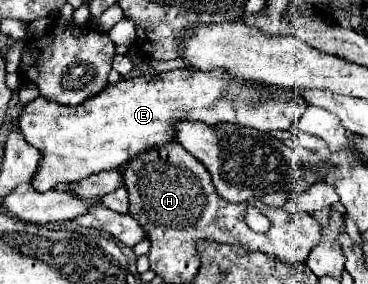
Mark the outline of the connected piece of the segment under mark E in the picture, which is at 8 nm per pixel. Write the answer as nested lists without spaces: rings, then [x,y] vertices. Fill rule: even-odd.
[[[170,70],[154,78],[140,76],[132,80],[118,80],[116,84],[108,84],[102,94],[96,94],[94,98],[88,98],[78,106],[64,106],[46,100],[44,96],[38,96],[34,102],[28,102],[18,116],[18,128],[22,130],[26,142],[38,148],[42,154],[42,160],[38,164],[38,170],[30,186],[36,192],[48,192],[60,184],[78,182],[102,170],[116,170],[124,166],[130,158],[138,156],[140,152],[174,140],[172,124],[178,120],[200,120],[210,126],[216,126],[220,122],[234,122],[262,132],[292,130],[294,118],[298,118],[298,114],[302,114],[306,106],[302,106],[302,102],[274,102],[274,98],[266,98],[266,90],[268,86],[262,84],[234,82],[234,78],[230,78],[230,74],[226,74],[224,70],[214,70],[214,72]]]

